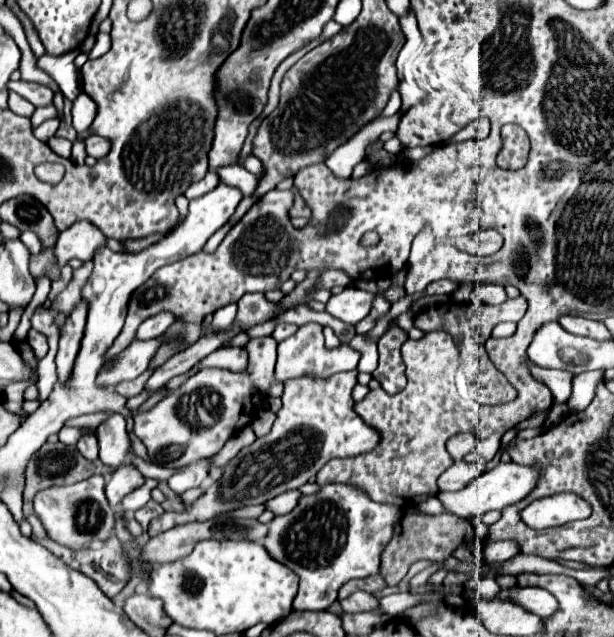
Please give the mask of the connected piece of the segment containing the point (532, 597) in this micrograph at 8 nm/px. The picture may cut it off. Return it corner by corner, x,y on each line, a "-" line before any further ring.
514,586
510,590
500,590
496,600
508,600
516,606
522,606
526,608
528,612
544,618
544,616
552,616
552,612
556,610
556,598
544,590
544,588
520,588
520,586

